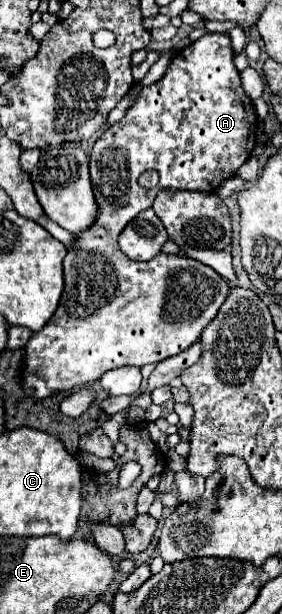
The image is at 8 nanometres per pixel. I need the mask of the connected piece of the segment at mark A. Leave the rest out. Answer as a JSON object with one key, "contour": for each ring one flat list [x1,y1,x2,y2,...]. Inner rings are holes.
{"contour":[[206,33,202,35,198,41,190,43,188,47,184,47,182,51,174,53,170,65,168,65,168,71,166,75,156,81,154,85,148,85,144,87,134,105,126,111,124,119,110,125,100,137,98,141,94,143,94,149,90,153,90,181,92,181,92,191,94,191,94,199,96,199,96,205,98,205,98,217,96,221,84,229,82,233,76,235,74,243,68,247,68,253,64,257,64,291,62,291,62,297,60,297,60,305,56,309,56,313,52,315,52,319,44,325,44,329,32,333,28,345,24,347,24,371,22,371,22,381,24,381,24,391,30,395,30,397,38,397,38,399,44,399,44,397,50,397,52,393,58,393,58,391,66,391,66,389,78,389,82,385,88,385,96,379,100,379,100,375,104,375,106,371,110,369,116,369,116,367,124,367,124,365,136,365,136,367,144,367,146,363,160,363,172,355,178,355,182,353,184,349,188,349,192,343,198,341,202,329,216,317,218,309,222,307,222,303,226,301,228,293,230,293,230,287,228,287,228,281,224,277,220,277,212,267,200,263,200,261,194,261,186,255,166,255,166,253,158,253,154,259,150,261,132,261,128,259,120,247,118,247,118,235,124,231,124,227,144,209,152,207,152,201,156,197,158,191,162,189,192,189,192,191,216,191,220,187,222,181,226,181,228,177,236,175,238,167,242,163,248,161,248,157,252,155,252,149,256,145,256,113,254,113,254,107,252,107,252,101,250,97,246,97,246,93,240,89,240,75,238,75,238,69,234,67,234,51,232,51,232,43,230,43,230,37,226,33],[148,169,156,169,160,173,160,181,156,187,152,189,144,189,138,185,138,177,148,171]]}

